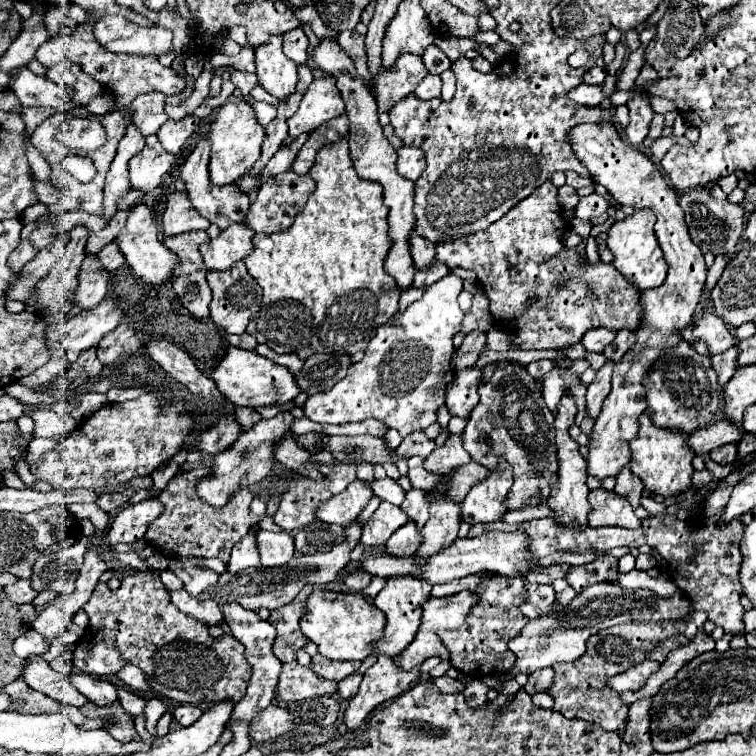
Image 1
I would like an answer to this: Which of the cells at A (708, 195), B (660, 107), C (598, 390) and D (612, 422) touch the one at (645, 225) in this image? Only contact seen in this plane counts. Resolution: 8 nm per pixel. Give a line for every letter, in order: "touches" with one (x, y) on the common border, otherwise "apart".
A: apart
B: apart
C: apart
D: touches (659, 247)

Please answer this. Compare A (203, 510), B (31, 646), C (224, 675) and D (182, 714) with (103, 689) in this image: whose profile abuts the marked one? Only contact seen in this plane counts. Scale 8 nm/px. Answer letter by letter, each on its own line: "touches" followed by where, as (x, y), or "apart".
A: apart
B: apart
C: touches (89, 674)
D: apart

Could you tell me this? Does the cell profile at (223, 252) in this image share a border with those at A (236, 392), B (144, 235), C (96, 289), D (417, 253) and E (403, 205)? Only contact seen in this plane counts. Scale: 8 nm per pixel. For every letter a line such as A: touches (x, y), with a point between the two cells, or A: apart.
A: apart
B: apart
C: apart
D: apart
E: apart

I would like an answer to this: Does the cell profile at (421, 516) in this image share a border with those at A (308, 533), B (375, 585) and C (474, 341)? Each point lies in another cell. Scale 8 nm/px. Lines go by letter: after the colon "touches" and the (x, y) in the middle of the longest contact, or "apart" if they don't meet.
A: apart
B: apart
C: apart

